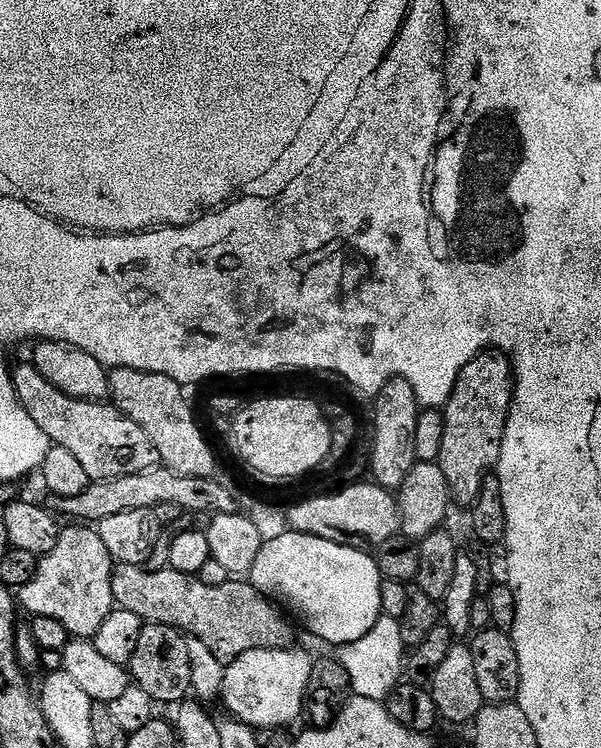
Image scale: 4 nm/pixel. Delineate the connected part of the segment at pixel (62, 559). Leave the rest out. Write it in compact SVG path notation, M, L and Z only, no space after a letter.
M92 526L65 527L58 538L58 546L50 554L46 554L36 565L36 576L18 592L18 604L29 612L29 617L45 616L58 618L62 626L66 626L69 637L95 637L98 626L106 622L108 615L114 611L112 599L112 569L114 561L110 550L106 550L106 542L102 542L99 531Z

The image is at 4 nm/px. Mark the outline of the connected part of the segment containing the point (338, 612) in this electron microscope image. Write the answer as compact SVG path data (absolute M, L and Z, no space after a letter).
M288 530L285 533L285 536L263 541L250 573L251 584L269 600L287 609L297 621L300 619L318 639L336 644L335 646L358 642L358 638L367 634L382 615L382 575L377 561L367 551L359 548L347 548L301 532Z

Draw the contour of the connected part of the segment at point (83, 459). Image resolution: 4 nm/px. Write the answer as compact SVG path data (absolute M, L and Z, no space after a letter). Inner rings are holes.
M31 362L15 365L12 368L12 381L26 414L30 414L30 418L34 418L34 422L38 422L38 428L42 430L42 434L46 434L48 441L55 447L70 450L70 454L73 454L74 458L85 467L89 481L93 483L108 482L127 475L142 474L155 469L161 463L159 452L148 434L138 424L123 415L112 402L70 398L66 394L62 394L62 390L58 390L58 386L46 382L46 378L42 378L42 374L38 374L38 370Z

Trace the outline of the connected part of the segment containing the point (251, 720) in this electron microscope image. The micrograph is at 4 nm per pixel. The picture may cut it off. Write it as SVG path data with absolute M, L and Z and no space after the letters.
M293 646L282 650L250 650L250 654L242 654L237 660L231 661L224 670L224 691L222 704L228 707L227 715L233 720L240 720L257 730L280 730L291 720L296 720L306 708L308 683L312 673L313 657L299 652Z

